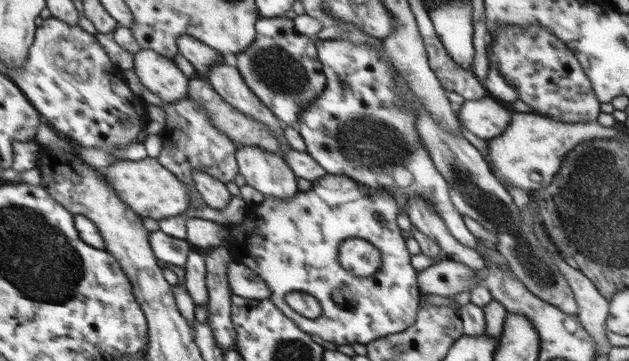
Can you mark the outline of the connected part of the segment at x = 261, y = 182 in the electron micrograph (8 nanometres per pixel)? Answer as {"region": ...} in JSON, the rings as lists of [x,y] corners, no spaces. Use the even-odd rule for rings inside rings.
{"region":[[[241,146],[238,150],[238,161],[240,174],[264,196],[291,198],[298,193],[295,172],[277,153],[258,146]]]}

